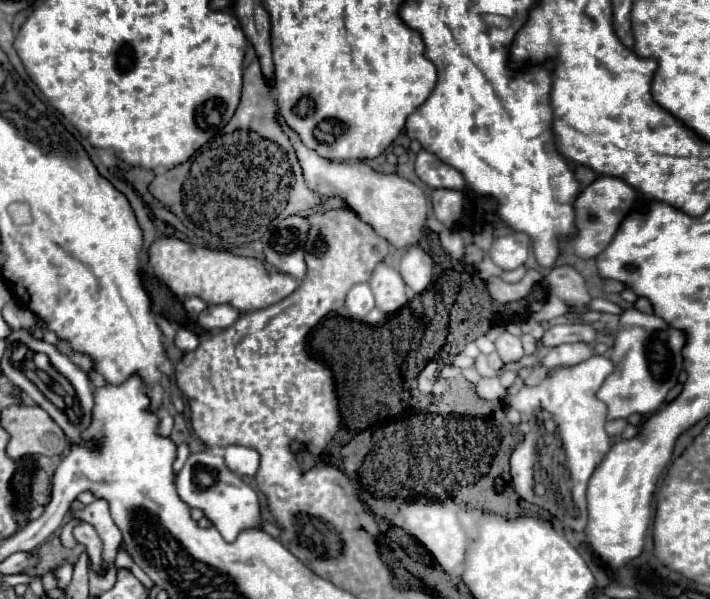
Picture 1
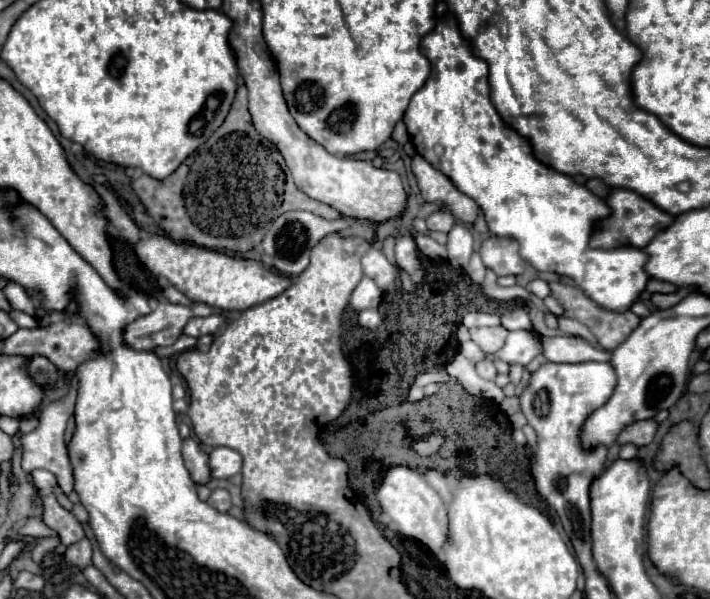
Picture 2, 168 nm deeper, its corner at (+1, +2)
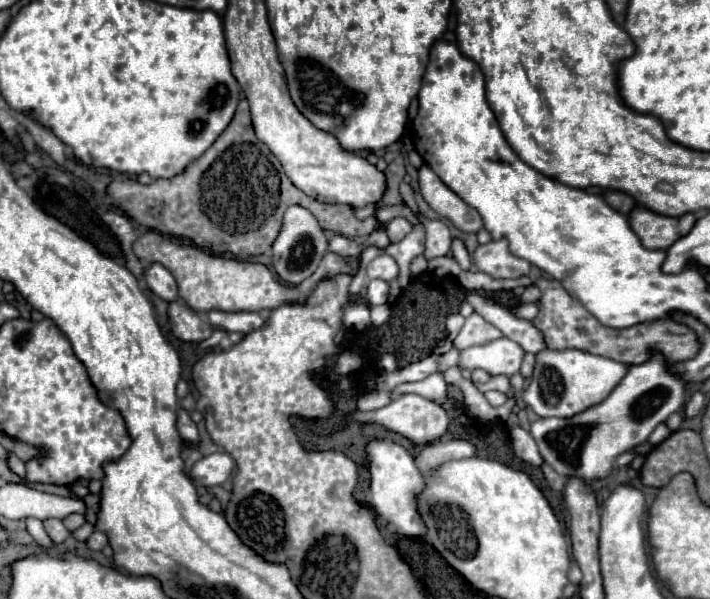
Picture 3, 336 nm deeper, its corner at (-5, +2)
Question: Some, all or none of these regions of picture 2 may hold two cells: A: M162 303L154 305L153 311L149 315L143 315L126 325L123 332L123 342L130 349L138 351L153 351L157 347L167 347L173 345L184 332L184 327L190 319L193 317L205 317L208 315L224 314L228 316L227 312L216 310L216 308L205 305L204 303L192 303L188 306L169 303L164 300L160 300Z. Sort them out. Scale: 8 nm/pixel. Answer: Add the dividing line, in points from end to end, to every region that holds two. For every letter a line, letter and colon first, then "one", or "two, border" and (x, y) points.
A: one

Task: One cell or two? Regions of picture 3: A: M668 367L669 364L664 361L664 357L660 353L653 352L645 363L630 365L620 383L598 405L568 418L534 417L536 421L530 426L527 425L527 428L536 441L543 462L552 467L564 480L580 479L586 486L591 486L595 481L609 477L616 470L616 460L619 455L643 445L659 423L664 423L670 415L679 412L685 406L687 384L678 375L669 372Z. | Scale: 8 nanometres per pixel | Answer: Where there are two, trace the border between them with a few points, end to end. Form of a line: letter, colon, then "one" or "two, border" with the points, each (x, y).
A: one

